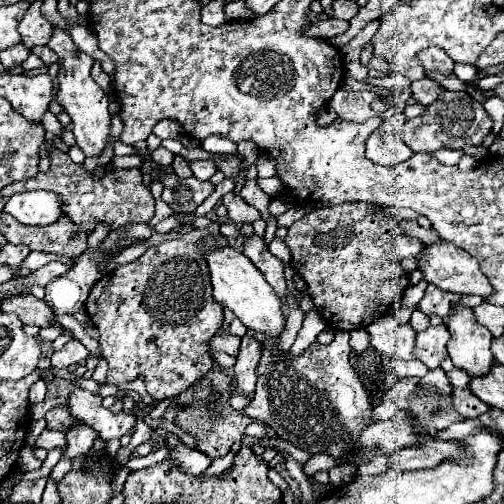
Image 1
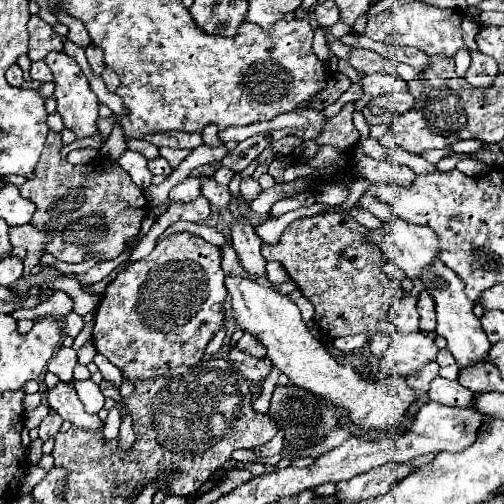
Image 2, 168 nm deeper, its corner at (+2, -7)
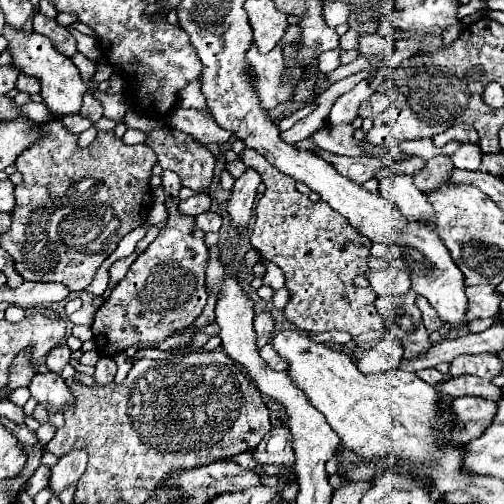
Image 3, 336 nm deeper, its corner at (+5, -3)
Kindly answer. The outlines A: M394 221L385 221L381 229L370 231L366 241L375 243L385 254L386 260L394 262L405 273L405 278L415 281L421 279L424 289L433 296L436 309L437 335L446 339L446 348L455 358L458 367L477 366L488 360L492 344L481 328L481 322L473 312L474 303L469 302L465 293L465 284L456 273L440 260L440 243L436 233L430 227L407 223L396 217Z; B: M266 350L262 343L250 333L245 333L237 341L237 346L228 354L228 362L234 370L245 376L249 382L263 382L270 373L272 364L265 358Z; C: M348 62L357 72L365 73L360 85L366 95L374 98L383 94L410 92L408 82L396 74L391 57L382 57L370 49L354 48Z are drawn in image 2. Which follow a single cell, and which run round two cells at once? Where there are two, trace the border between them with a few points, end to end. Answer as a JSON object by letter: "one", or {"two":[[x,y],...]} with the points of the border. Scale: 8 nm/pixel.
{"A":{"two":[[439,260],[423,273],[422,279]]},"B":{"two":[[236,347],[253,357],[264,358]]},"C":{"two":[[365,74],[371,72],[395,74]]}}

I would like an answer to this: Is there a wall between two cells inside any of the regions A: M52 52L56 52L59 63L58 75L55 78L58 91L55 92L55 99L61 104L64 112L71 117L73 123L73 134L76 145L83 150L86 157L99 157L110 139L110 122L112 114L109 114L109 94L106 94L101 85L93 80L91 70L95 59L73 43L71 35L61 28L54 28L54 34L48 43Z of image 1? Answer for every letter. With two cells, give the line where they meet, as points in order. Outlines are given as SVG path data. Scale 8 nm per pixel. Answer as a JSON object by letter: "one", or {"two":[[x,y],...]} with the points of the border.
{"A":"one"}

